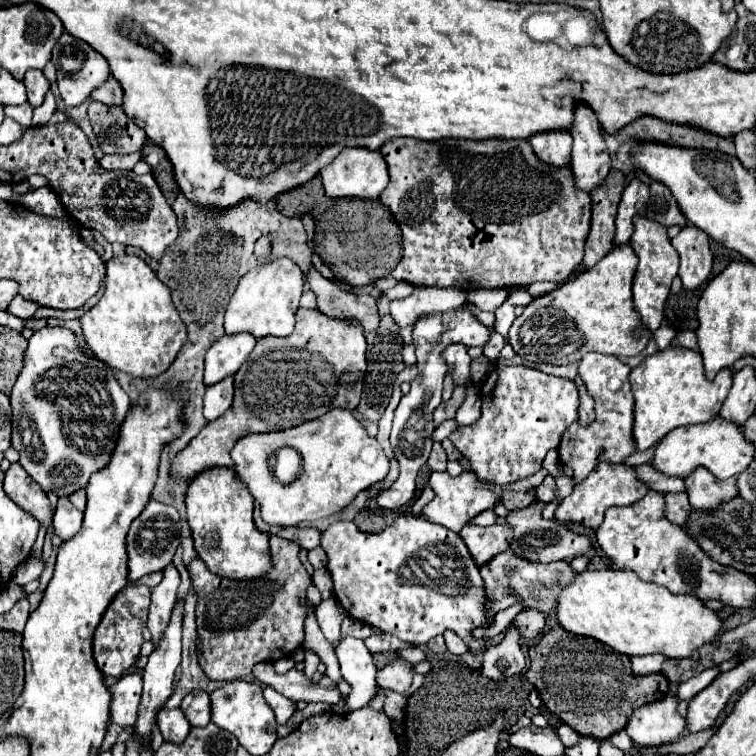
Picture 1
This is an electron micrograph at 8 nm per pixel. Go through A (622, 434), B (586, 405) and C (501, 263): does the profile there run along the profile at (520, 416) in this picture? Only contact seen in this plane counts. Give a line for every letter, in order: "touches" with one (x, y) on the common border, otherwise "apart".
A: touches (563, 433)
B: touches (578, 398)
C: apart

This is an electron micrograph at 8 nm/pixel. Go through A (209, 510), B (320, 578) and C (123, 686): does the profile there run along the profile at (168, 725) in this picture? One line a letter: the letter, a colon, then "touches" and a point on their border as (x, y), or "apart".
A: apart
B: apart
C: apart

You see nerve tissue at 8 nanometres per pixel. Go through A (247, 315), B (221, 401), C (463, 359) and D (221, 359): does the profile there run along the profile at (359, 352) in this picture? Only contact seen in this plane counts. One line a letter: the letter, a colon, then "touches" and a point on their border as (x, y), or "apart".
A: touches (283, 336)
B: touches (231, 403)
C: apart
D: touches (246, 358)

